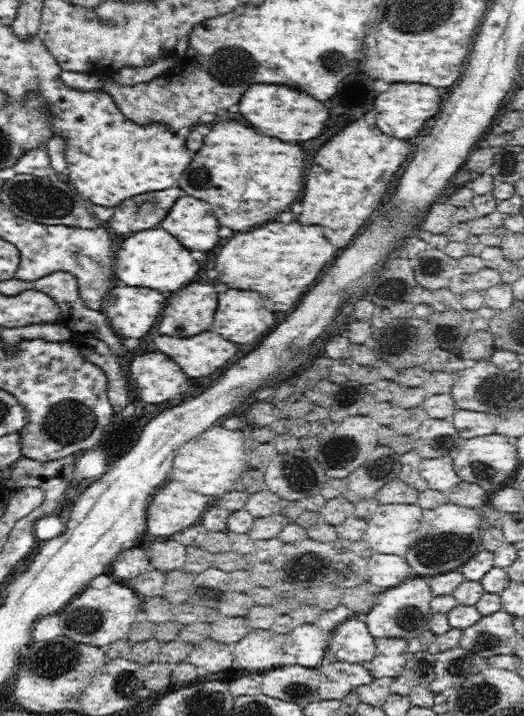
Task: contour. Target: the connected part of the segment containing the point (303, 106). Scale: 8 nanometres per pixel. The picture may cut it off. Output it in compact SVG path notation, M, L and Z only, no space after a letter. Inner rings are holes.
M252 84L240 98L240 112L254 128L284 142L316 138L322 132L322 124L328 120L328 108L322 102L282 84Z

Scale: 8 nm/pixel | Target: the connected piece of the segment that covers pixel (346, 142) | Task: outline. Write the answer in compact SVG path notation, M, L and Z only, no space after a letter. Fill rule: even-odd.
M366 112L318 150L312 172L306 178L300 224L320 224L328 228L326 238L336 248L352 244L352 238L366 224L366 218L382 204L392 176L398 172L408 154L410 144L406 144L406 140L386 136L376 126L376 112Z

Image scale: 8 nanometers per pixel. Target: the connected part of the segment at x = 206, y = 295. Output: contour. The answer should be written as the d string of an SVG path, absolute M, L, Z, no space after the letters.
M190 284L174 292L160 318L164 320L158 324L160 334L188 338L208 330L214 320L216 296L212 284Z

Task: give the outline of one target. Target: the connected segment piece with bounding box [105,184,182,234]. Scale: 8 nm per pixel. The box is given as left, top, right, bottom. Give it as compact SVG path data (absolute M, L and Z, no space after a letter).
M172 186L160 192L146 192L144 196L132 196L117 204L114 215L105 224L110 224L118 234L138 232L144 228L154 228L164 220L170 206L180 198L180 186Z

